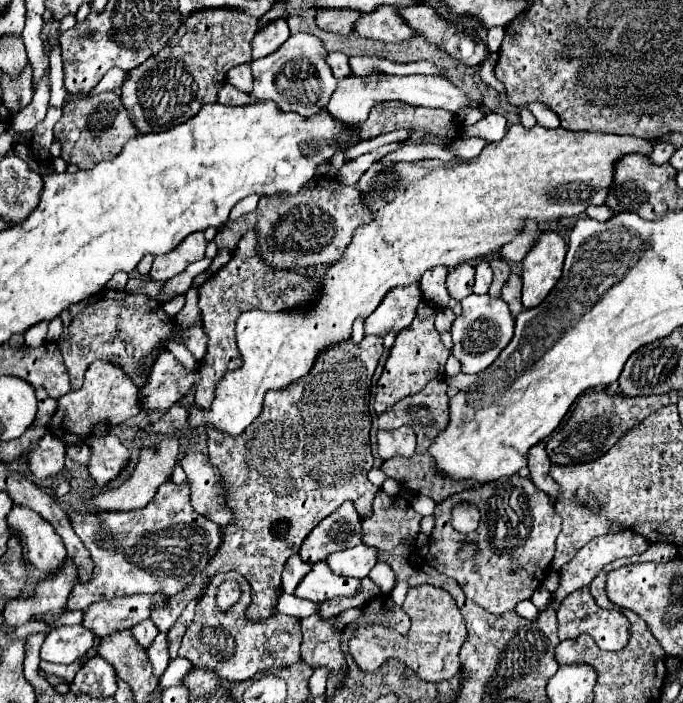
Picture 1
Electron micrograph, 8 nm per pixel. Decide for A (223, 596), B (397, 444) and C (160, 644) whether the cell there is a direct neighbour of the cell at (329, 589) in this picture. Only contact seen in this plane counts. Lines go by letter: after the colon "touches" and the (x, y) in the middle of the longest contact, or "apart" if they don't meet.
A: apart
B: apart
C: apart

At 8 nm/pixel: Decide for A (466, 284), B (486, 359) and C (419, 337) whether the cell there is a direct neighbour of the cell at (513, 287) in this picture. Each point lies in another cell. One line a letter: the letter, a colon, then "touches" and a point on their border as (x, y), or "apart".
A: apart
B: touches (507, 305)
C: apart

